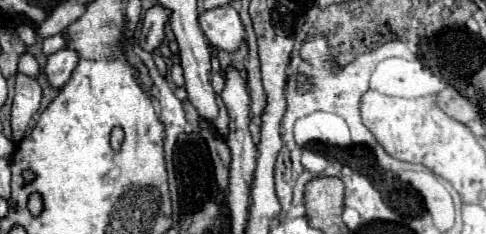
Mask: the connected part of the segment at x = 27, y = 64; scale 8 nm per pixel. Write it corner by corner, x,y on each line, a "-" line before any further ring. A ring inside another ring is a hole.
24,53
20,55
20,61
18,61
18,71
32,77
32,79
38,79
40,75
40,65
36,61
36,57
32,53

